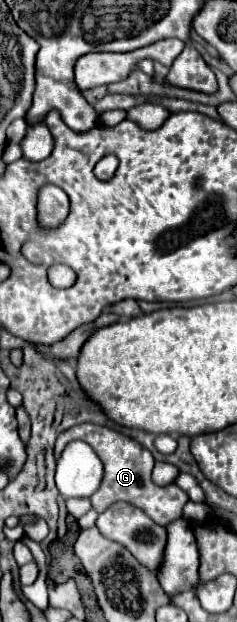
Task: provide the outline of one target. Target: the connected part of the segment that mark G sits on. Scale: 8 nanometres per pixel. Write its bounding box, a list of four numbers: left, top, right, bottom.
[54,424,188,526]

